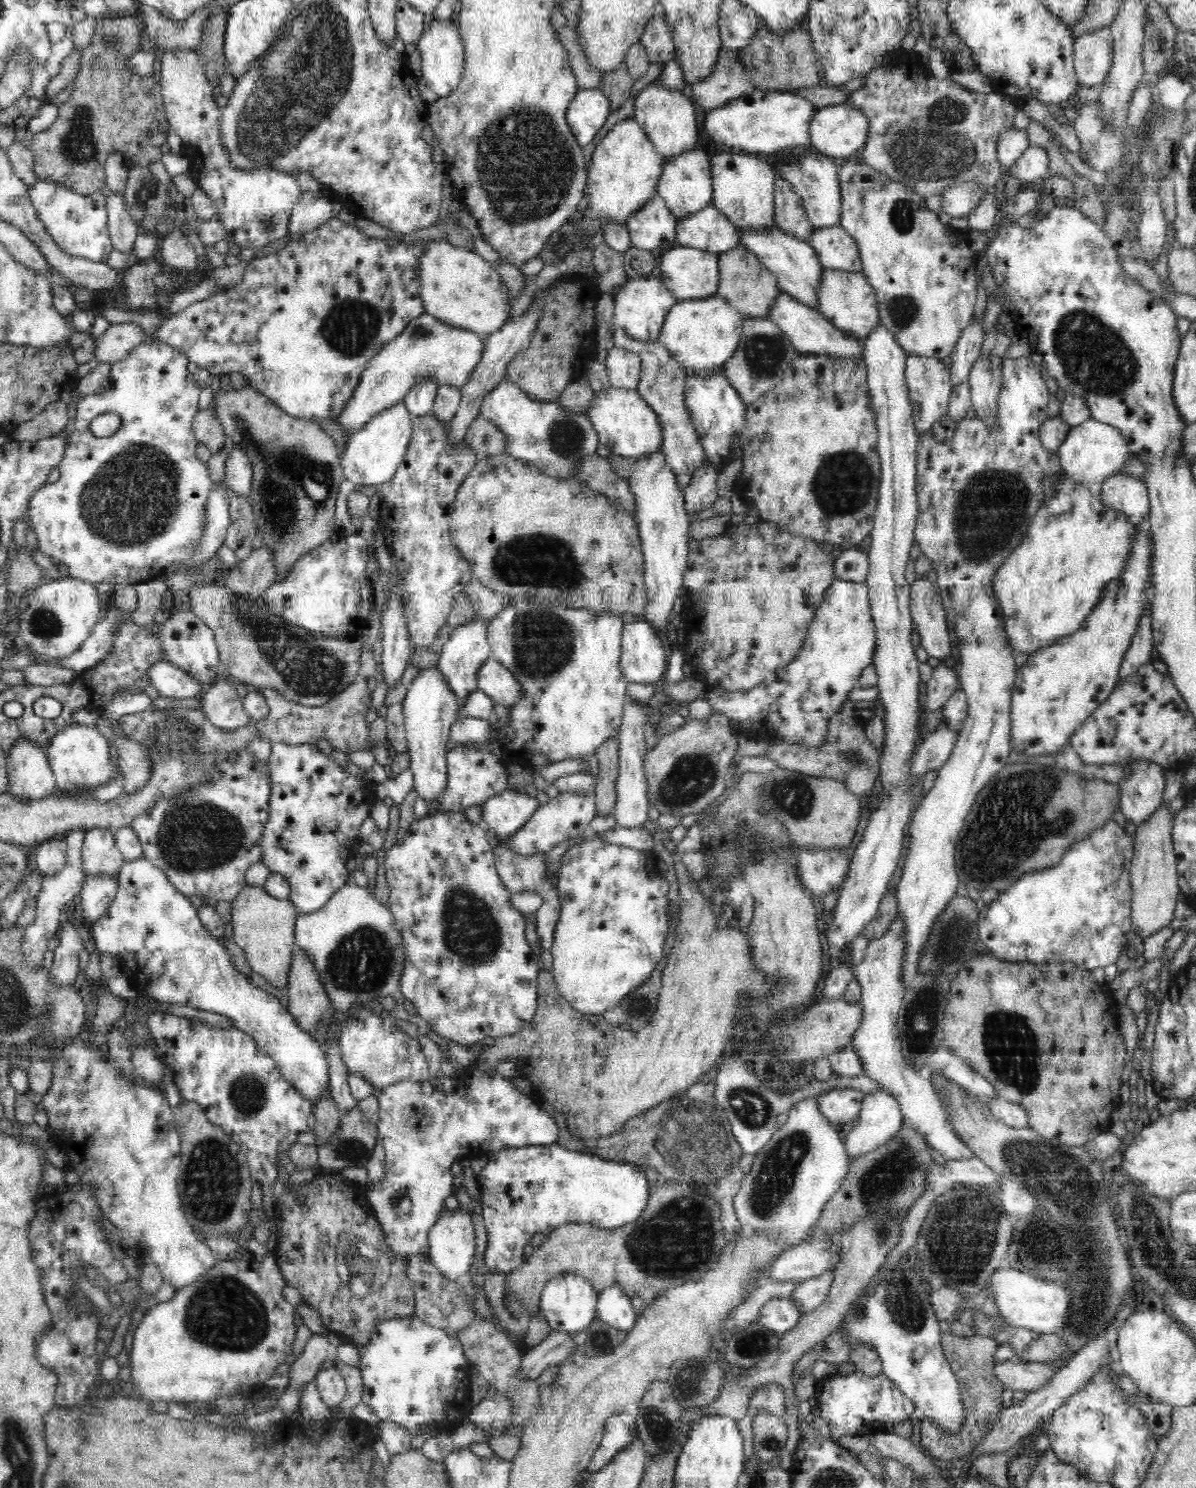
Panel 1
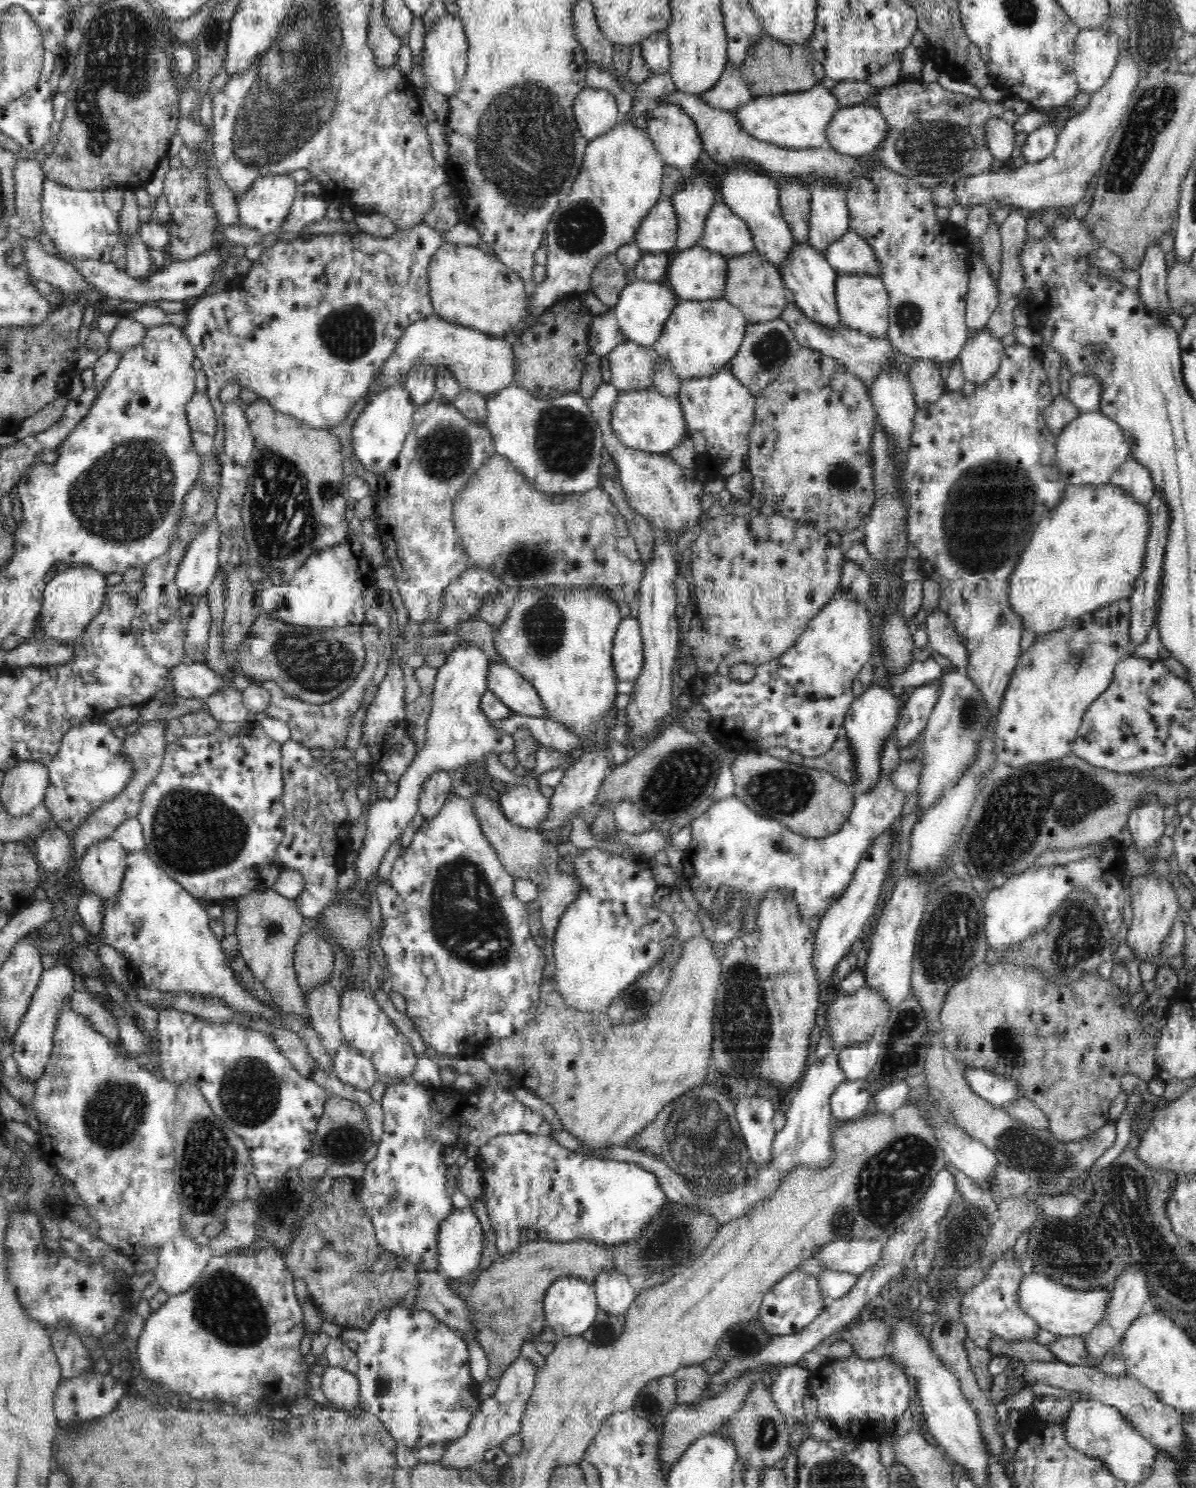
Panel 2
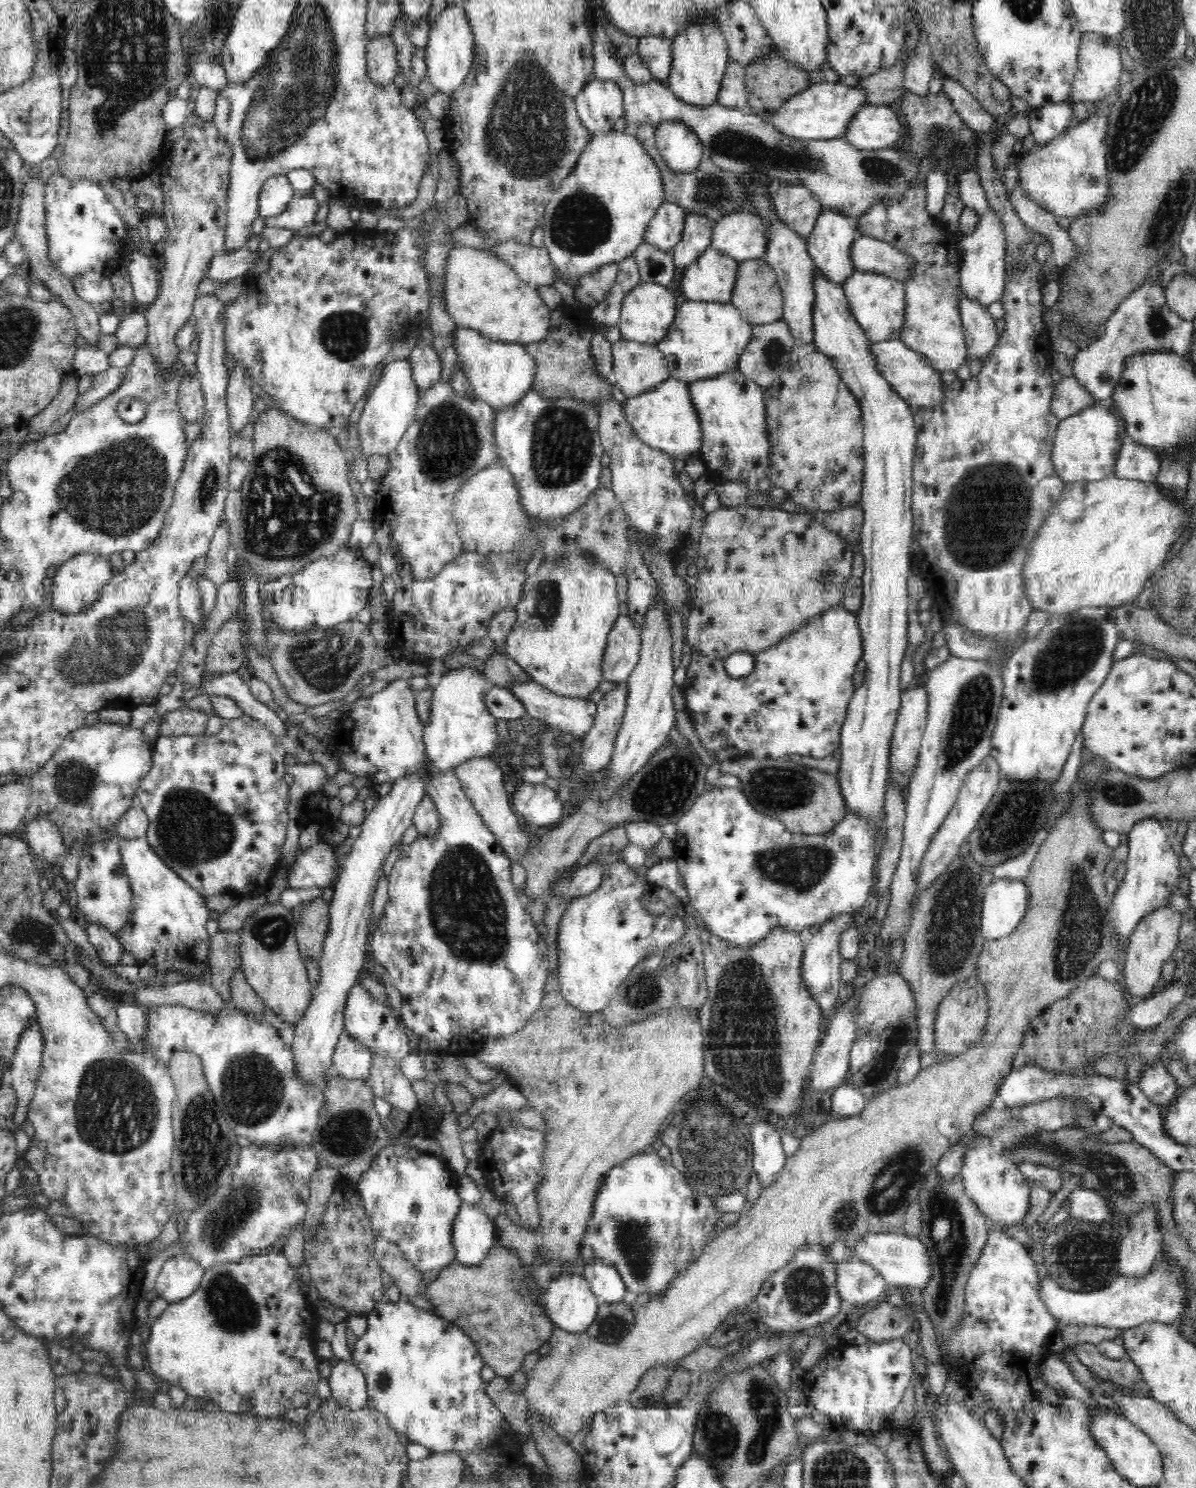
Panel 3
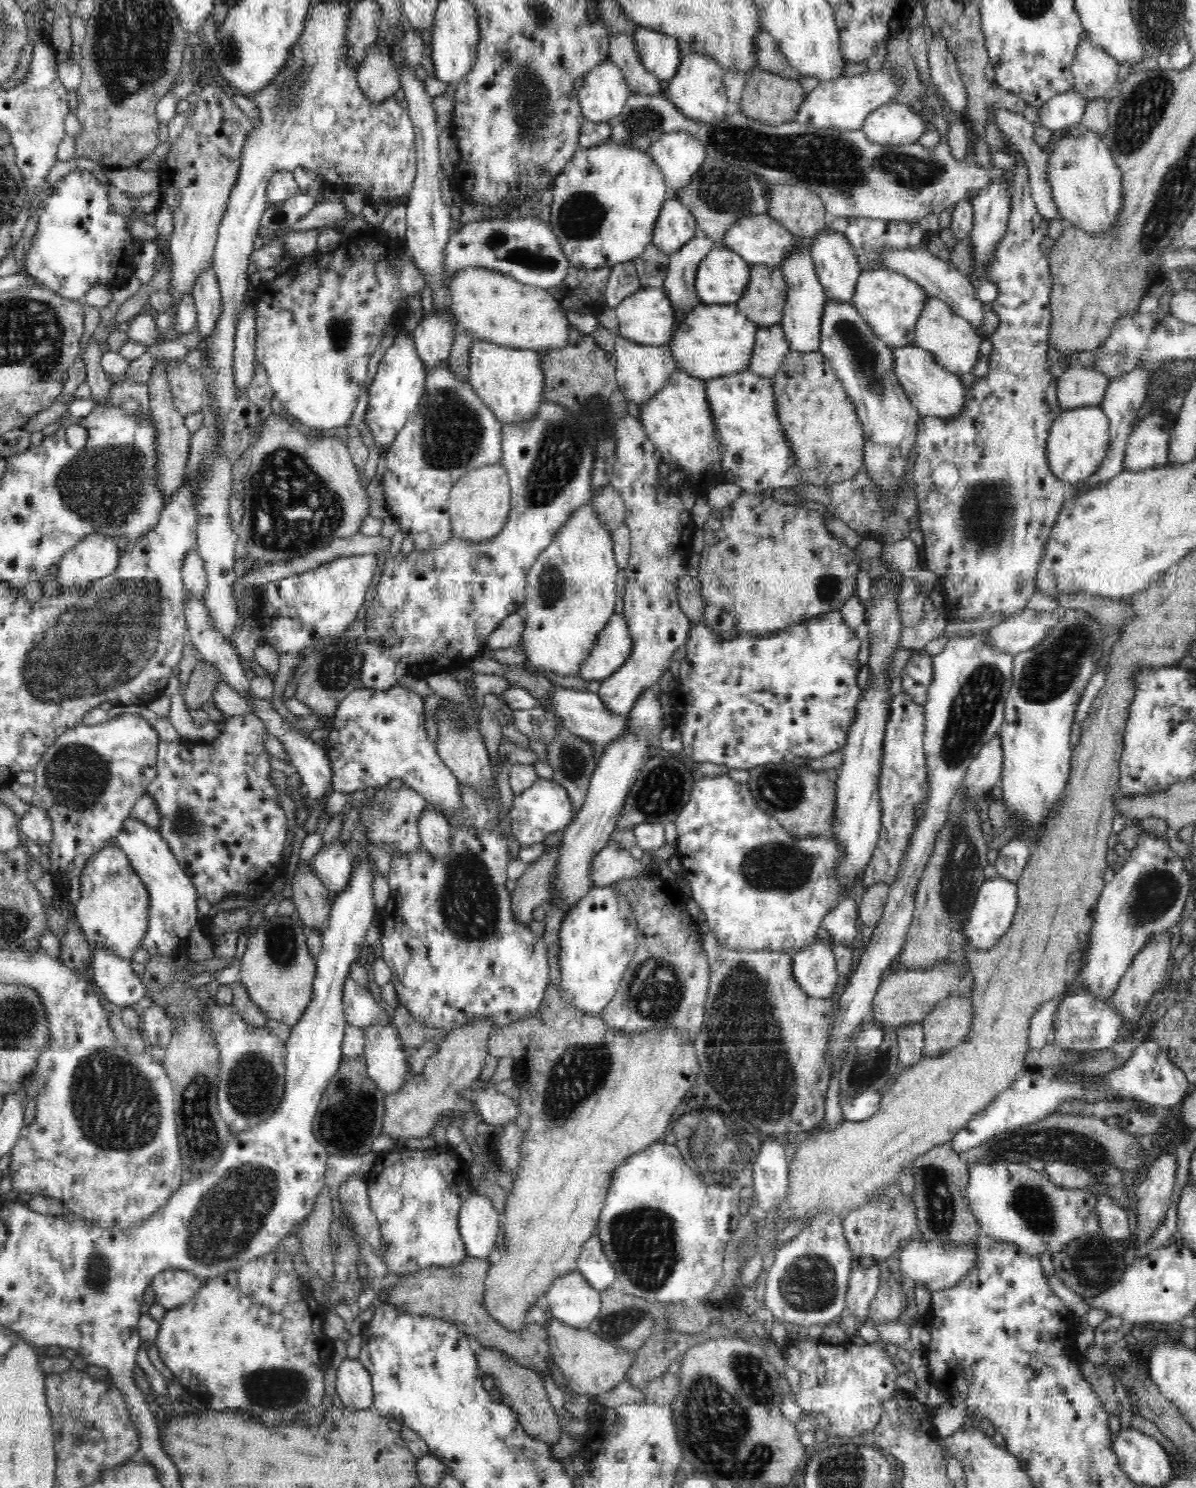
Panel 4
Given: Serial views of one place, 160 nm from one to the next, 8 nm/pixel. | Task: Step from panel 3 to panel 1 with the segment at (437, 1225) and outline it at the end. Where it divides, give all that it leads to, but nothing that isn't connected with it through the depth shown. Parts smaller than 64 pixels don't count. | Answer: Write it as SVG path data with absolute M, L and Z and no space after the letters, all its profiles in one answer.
M471 1068L462 1073L455 1090L447 1093L437 1090L430 1080L424 1082L396 1082L381 1090L377 1097L379 1112L376 1115L378 1136L385 1152L384 1180L366 1190L368 1202L386 1235L384 1242L398 1256L425 1256L428 1258L428 1233L444 1210L444 1200L453 1194L454 1176L450 1178L450 1158L458 1159L462 1150L477 1150L479 1154L490 1150L522 1148L525 1145L548 1146L558 1140L559 1128L553 1114L529 1096L520 1092L511 1079L490 1069Z

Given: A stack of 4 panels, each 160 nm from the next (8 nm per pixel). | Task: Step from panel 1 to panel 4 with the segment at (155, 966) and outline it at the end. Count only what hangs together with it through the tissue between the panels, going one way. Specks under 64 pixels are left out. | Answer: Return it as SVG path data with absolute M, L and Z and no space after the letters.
M130 816L124 820L122 827L116 846L127 854L131 867L147 888L150 900L148 928L142 935L140 944L151 955L170 956L178 952L181 947L186 948L190 930L200 922L197 918L199 896L196 887L181 868L177 858L171 853L166 841L158 833L158 828L146 826L139 820L130 819Z

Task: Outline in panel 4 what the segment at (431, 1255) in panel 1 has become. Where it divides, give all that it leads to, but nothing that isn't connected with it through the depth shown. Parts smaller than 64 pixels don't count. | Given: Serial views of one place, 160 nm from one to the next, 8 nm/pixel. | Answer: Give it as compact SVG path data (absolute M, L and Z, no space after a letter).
M470 1194L461 1204L459 1235L468 1257L491 1259L496 1251L495 1240L501 1217L485 1195Z

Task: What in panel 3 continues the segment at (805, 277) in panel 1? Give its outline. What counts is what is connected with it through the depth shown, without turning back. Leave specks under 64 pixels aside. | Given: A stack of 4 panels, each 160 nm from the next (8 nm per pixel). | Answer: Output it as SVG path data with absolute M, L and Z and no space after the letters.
M818 269L813 270L813 284L814 291L816 291L816 300L814 300L814 309L812 309L812 317L814 322L814 338L813 343L817 347L817 350L828 356L834 367L838 370L840 378L847 384L848 389L856 399L859 400L860 408L862 409L862 417L864 422L864 437L863 437L863 449L864 449L864 478L863 478L863 488L862 488L862 498L860 505L862 507L864 518L863 527L861 528L859 534L860 543L860 554L864 557L864 573L861 577L863 584L863 602L862 606L857 614L858 624L860 625L860 634L862 635L862 646L863 646L863 656L864 662L866 662L865 679L860 687L855 690L852 695L848 710L846 720L841 728L841 745L839 746L840 751L840 771L838 774L838 783L841 789L841 795L843 800L846 802L846 807L849 812L854 812L860 817L866 817L877 826L877 830L884 832L884 820L885 814L885 800L886 800L886 789L888 789L888 778L890 777L890 749L893 730L896 724L897 716L899 713L899 708L901 705L901 696L903 690L900 689L900 664L902 664L902 658L904 658L904 652L907 645L910 644L907 635L908 630L908 573L911 571L911 553L910 553L910 543L912 542L913 534L913 514L912 514L912 492L913 492L913 466L914 466L914 453L916 450L917 435L916 435L916 424L914 423L914 415L912 409L909 408L908 403L900 398L900 395L890 386L890 383L879 373L878 367L876 367L876 359L872 355L872 341L864 335L864 329L858 325L856 319L852 317L852 312L848 301L846 301L846 296L844 295L844 290L840 283L834 283L830 279L826 279Z

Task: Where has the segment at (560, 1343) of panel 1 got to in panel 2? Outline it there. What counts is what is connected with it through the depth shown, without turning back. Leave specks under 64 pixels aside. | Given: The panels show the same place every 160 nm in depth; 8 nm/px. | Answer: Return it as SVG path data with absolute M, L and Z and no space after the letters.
M520 1356L512 1362L498 1379L498 1388L494 1396L480 1403L464 1436L454 1439L447 1445L444 1456L439 1462L452 1469L468 1469L484 1462L486 1450L490 1448L498 1450L509 1436L518 1433L521 1429L522 1416L536 1385L536 1372L538 1372L536 1364L525 1357Z

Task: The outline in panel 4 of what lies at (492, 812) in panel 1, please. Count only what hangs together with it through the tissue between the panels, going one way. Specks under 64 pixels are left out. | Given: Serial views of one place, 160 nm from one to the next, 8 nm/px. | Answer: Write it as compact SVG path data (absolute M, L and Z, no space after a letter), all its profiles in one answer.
M539 778L533 786L515 796L507 823L510 826L510 836L514 836L518 844L525 848L544 842L554 832L562 832L574 817L574 807L570 803L567 790L552 779Z

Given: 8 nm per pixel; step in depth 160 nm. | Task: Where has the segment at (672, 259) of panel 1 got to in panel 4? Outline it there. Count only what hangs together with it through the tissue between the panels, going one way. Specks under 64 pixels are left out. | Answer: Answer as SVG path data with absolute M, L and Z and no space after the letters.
M715 246L698 265L698 299L710 305L737 303L748 286L752 264L724 246Z

